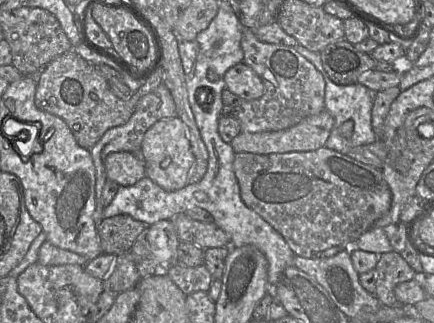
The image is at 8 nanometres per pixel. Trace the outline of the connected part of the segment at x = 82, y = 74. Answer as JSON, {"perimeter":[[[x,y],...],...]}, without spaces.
{"perimeter":[[[73,49],[56,57],[38,73],[35,104],[40,110],[63,119],[77,143],[82,148],[90,150],[107,130],[125,124],[134,113],[139,100],[163,83],[163,70],[160,66],[148,80],[139,83],[138,90],[133,93],[130,99],[122,100],[111,91],[108,80],[98,69],[81,56],[81,50]]]}

